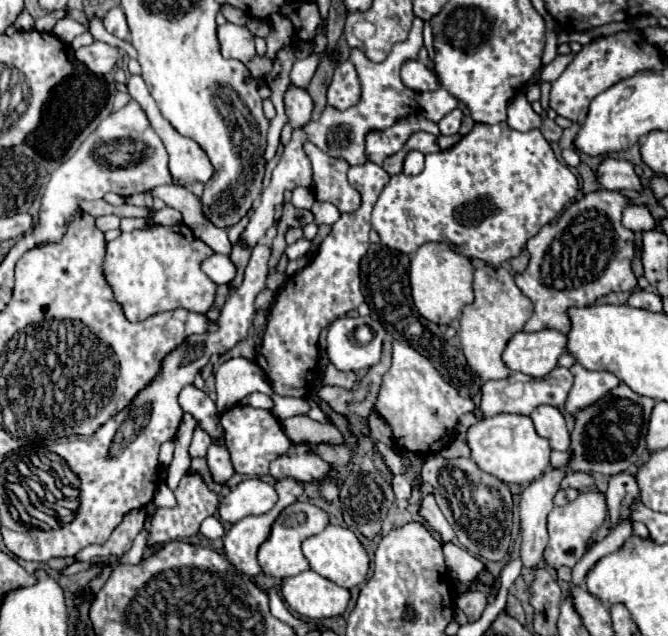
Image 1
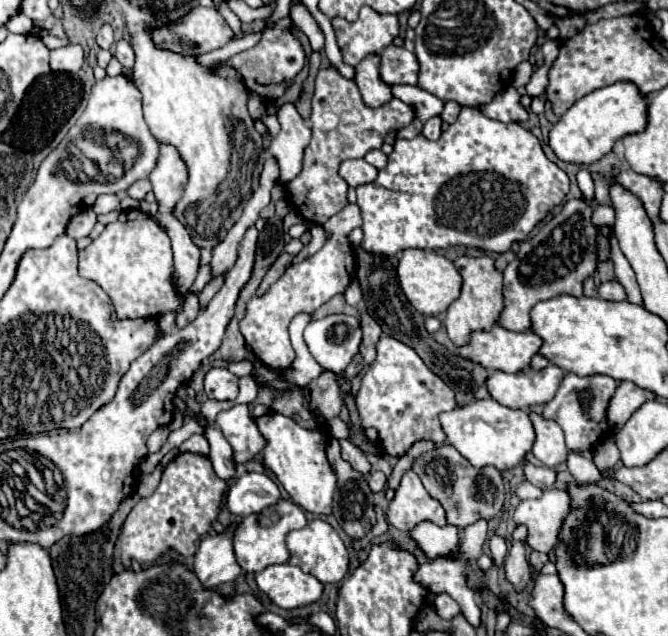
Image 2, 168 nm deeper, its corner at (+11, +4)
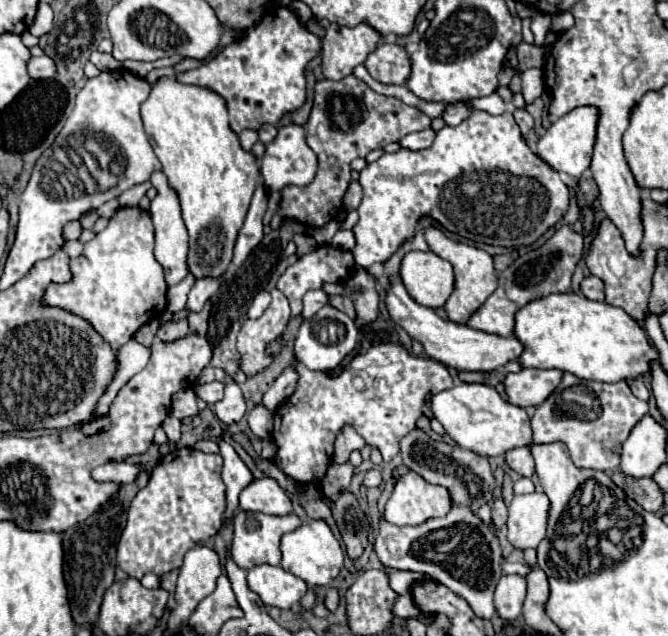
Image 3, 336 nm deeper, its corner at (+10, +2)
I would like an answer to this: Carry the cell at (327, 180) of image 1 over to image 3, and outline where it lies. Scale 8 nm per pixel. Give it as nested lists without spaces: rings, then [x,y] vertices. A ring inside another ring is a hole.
[[[347,76],[339,82],[319,80],[315,84],[315,104],[305,124],[307,144],[317,154],[319,166],[311,184],[307,186],[285,186],[281,190],[281,204],[277,216],[273,216],[271,226],[279,224],[279,218],[295,218],[305,226],[321,228],[343,210],[343,196],[351,184],[349,162],[361,156],[367,156],[371,150],[397,142],[409,132],[425,130],[431,126],[431,120],[405,106],[397,98],[389,98],[373,92],[365,82]]]

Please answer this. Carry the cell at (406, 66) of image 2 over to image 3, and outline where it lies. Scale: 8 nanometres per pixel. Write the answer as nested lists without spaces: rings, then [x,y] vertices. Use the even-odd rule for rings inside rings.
[[[381,42],[381,46],[367,56],[365,68],[381,84],[405,84],[411,74],[411,58],[403,46]]]

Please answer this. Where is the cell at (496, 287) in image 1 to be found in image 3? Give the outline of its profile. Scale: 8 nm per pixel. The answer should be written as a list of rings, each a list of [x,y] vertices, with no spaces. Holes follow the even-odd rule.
[[[429,228],[425,232],[425,238],[427,238],[429,248],[437,256],[447,260],[455,270],[455,290],[449,296],[449,300],[445,302],[447,318],[455,324],[467,324],[469,318],[473,314],[477,314],[481,310],[481,306],[485,304],[485,300],[497,290],[499,280],[497,280],[497,274],[495,274],[493,258],[485,250],[479,250],[479,248],[473,248],[473,246],[467,246],[467,244],[459,244],[459,242],[445,238],[445,234],[439,228]]]

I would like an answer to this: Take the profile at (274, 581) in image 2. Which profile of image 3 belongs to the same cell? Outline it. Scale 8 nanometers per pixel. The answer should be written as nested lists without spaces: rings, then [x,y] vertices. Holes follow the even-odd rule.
[[[271,564],[251,568],[247,572],[247,584],[253,592],[259,594],[265,606],[275,606],[279,610],[299,604],[309,590],[309,586],[301,578],[293,576],[281,566]]]

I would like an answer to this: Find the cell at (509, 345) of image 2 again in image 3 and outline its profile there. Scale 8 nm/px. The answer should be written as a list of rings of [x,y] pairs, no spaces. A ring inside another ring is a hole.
[[[391,282],[391,288],[387,292],[387,308],[389,316],[409,332],[411,338],[419,340],[425,348],[425,354],[445,366],[451,366],[455,370],[471,370],[471,372],[491,372],[501,366],[505,366],[511,360],[519,360],[523,354],[523,344],[515,338],[503,338],[499,334],[489,334],[483,330],[475,330],[469,326],[457,326],[449,320],[439,318],[431,308],[425,308],[417,304],[405,290],[403,284]]]

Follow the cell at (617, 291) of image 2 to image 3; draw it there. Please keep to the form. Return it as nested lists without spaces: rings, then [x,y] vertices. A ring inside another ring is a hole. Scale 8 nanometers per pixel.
[[[589,276],[581,282],[581,292],[589,298],[589,300],[603,300],[605,298],[605,284],[595,278],[595,276]]]

